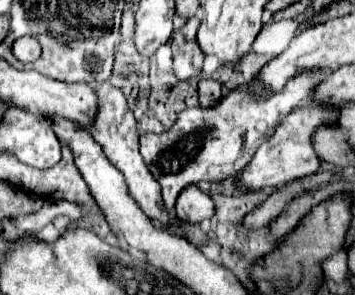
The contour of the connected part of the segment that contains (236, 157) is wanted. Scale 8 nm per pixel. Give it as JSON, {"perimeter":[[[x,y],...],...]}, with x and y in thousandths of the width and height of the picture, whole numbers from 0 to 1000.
{"perimeter":[[[845,247],[811,281],[811,295],[800,295],[794,315],[755,336],[704,329],[693,322],[693,295],[670,295],[597,363],[541,363],[513,376],[485,437],[451,458],[400,458],[394,525],[406,532],[434,607],[456,627],[462,702],[473,715],[490,708],[501,647],[541,620],[620,620],[670,593],[699,559],[732,485],[766,458],[789,403],[873,336],[890,281],[896,247]]]}

